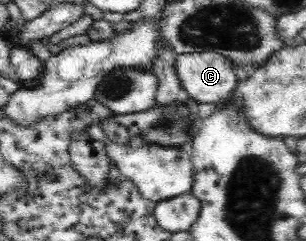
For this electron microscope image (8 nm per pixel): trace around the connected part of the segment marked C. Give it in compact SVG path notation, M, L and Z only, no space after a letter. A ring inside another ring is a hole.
M214 52L177 55L174 63L181 88L190 101L216 104L227 101L238 83L232 65Z

